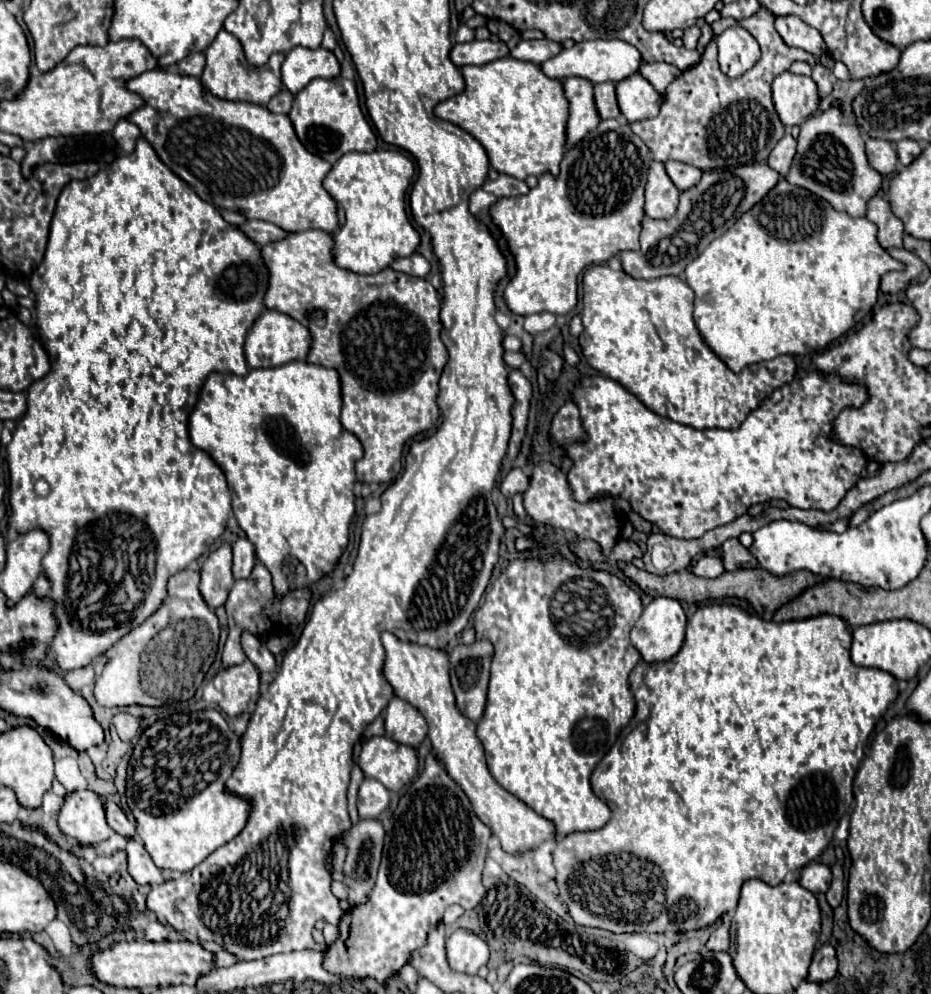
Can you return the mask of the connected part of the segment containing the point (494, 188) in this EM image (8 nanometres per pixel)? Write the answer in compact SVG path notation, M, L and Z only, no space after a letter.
M501 174L497 180L487 180L483 184L483 190L495 194L497 198L505 198L505 196L527 194L529 192L529 186L523 180L517 180L517 178L511 178L511 176Z

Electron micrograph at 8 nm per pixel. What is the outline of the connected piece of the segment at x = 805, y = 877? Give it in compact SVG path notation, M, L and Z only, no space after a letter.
M811 862L807 864L803 870L801 870L801 886L811 890L813 894L819 894L819 892L827 892L829 890L829 884L831 884L831 868L821 864L821 862Z

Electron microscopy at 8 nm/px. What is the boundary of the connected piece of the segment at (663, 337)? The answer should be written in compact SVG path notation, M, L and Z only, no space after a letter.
M591 266L585 274L583 274L583 312L581 312L581 320L583 320L583 334L579 336L579 344L581 344L581 352L587 360L587 364L591 368L595 368L597 372L601 372L603 376L619 382L625 390L629 390L633 396L637 396L649 410L653 410L655 414L659 416L667 416L679 424L687 424L687 426L693 426L693 428L699 428L699 430L705 430L705 428L739 428L743 424L743 420L747 418L747 414L751 410L755 410L765 396L769 396L773 390L789 384L795 376L795 362L789 354L783 354L783 356L777 356L773 360L767 360L767 362L757 362L757 364L749 364L747 368L743 368L739 374L731 372L713 352L709 346L705 346L697 326L693 324L693 292L691 288L677 276L663 276L663 278L655 278L655 280L637 280L637 278L631 278L629 274L625 274L623 270L611 270L609 266Z

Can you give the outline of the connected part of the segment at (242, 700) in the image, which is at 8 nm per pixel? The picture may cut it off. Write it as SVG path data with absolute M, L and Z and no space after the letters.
M249 660L229 670L217 672L213 682L223 694L219 708L227 716L239 716L247 712L249 702L259 694L259 670Z

